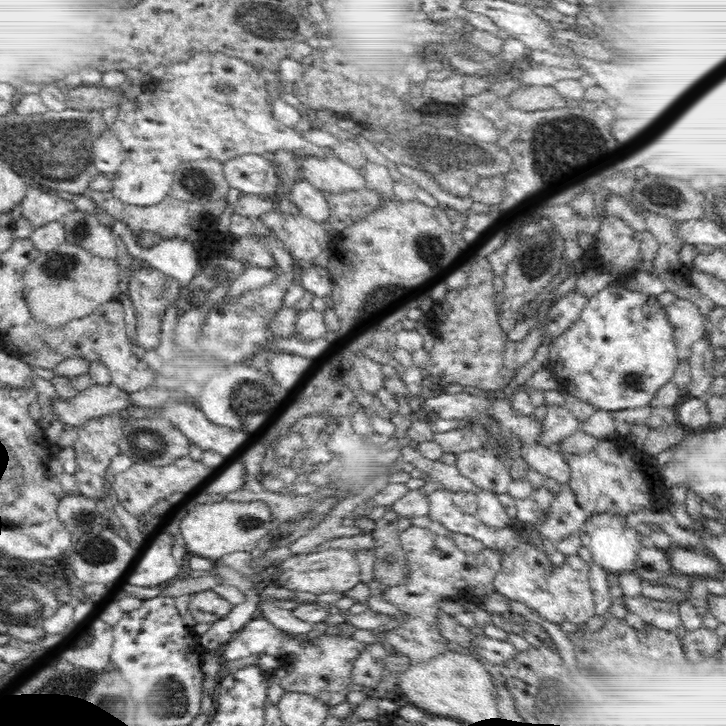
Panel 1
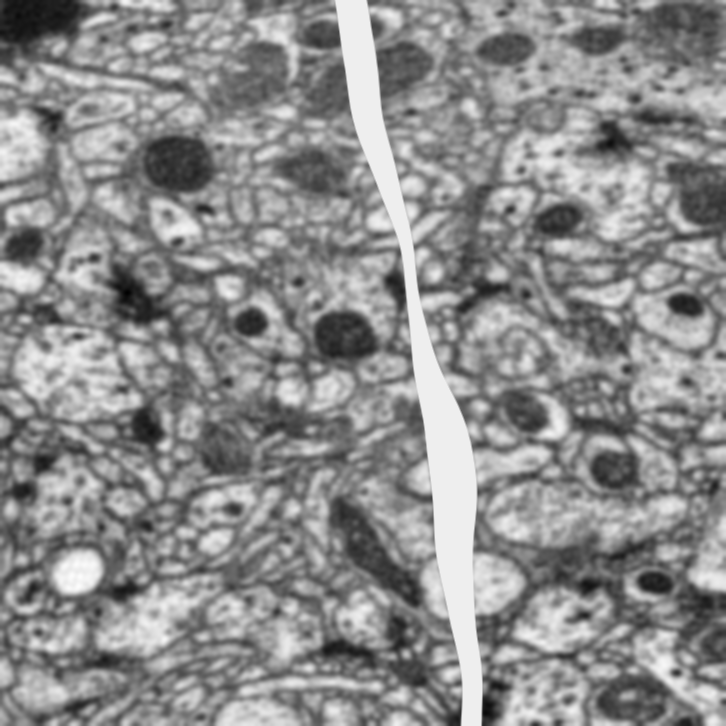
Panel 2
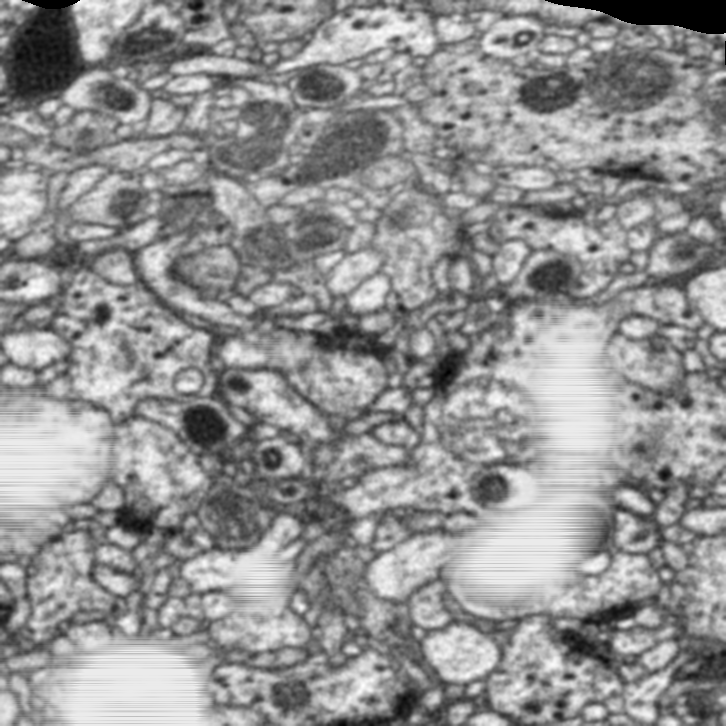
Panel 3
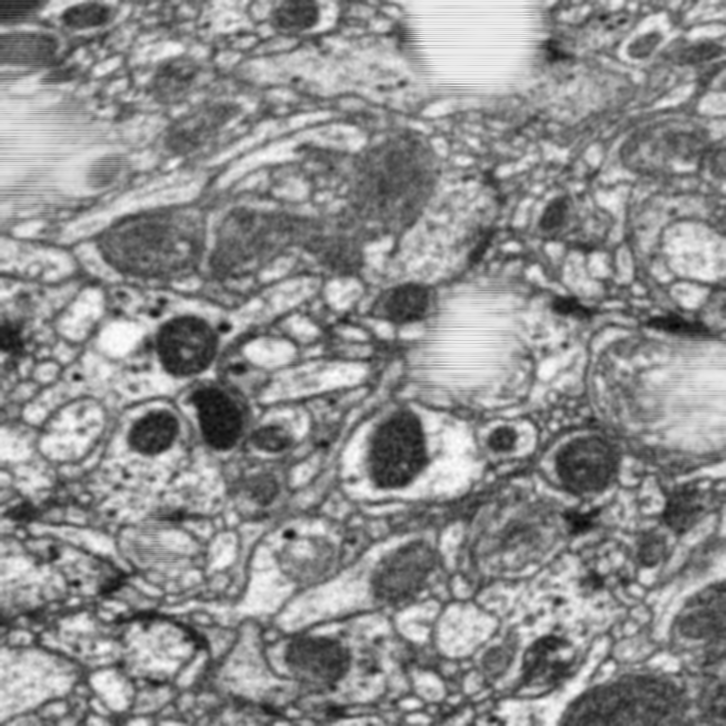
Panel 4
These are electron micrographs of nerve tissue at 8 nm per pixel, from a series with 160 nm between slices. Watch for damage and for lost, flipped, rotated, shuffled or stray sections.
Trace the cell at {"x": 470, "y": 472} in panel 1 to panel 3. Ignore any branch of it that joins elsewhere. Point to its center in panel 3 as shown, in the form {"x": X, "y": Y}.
{"x": 219, "y": 570}

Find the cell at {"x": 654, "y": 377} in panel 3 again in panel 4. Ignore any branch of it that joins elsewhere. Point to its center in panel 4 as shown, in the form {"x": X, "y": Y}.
{"x": 574, "y": 274}

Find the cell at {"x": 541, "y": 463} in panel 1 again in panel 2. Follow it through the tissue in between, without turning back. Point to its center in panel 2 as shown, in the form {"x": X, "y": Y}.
{"x": 125, "y": 503}

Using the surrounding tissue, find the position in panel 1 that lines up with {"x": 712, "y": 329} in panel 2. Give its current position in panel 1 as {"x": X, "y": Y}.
{"x": 41, "y": 283}

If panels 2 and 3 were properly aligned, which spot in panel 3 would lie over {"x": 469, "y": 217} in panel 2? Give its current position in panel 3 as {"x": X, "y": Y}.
{"x": 455, "y": 286}

